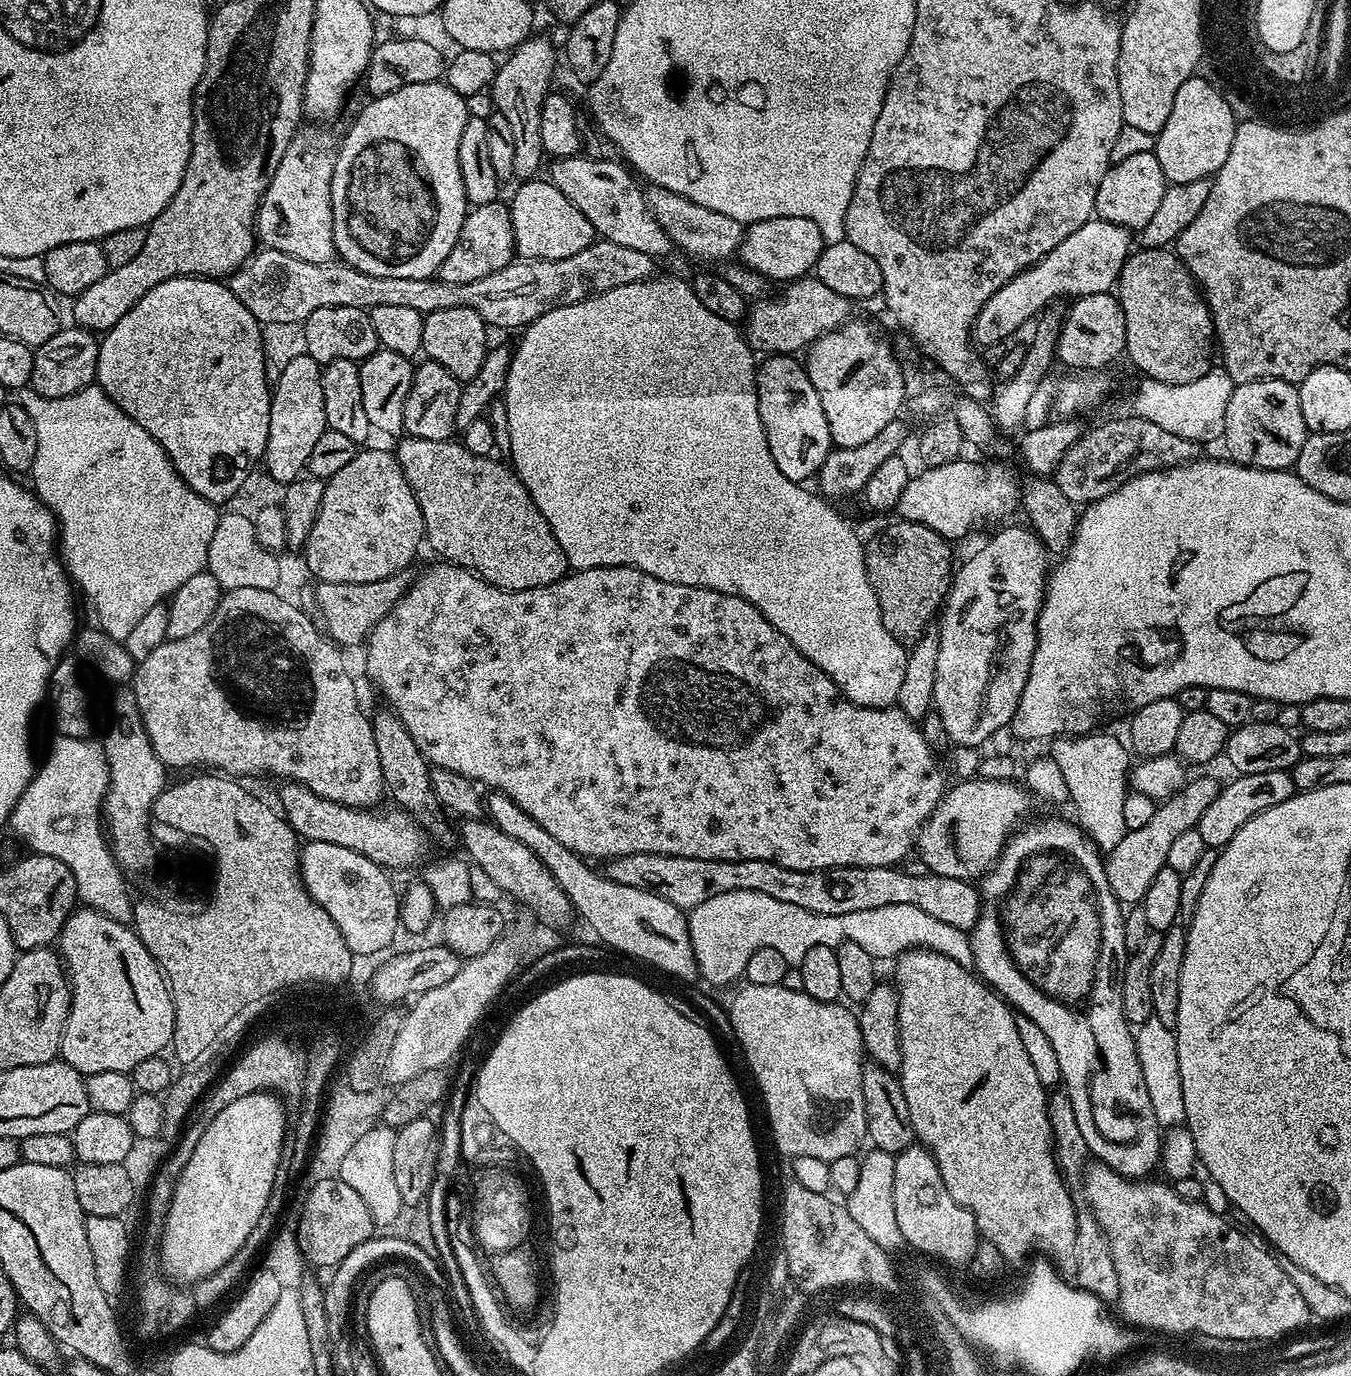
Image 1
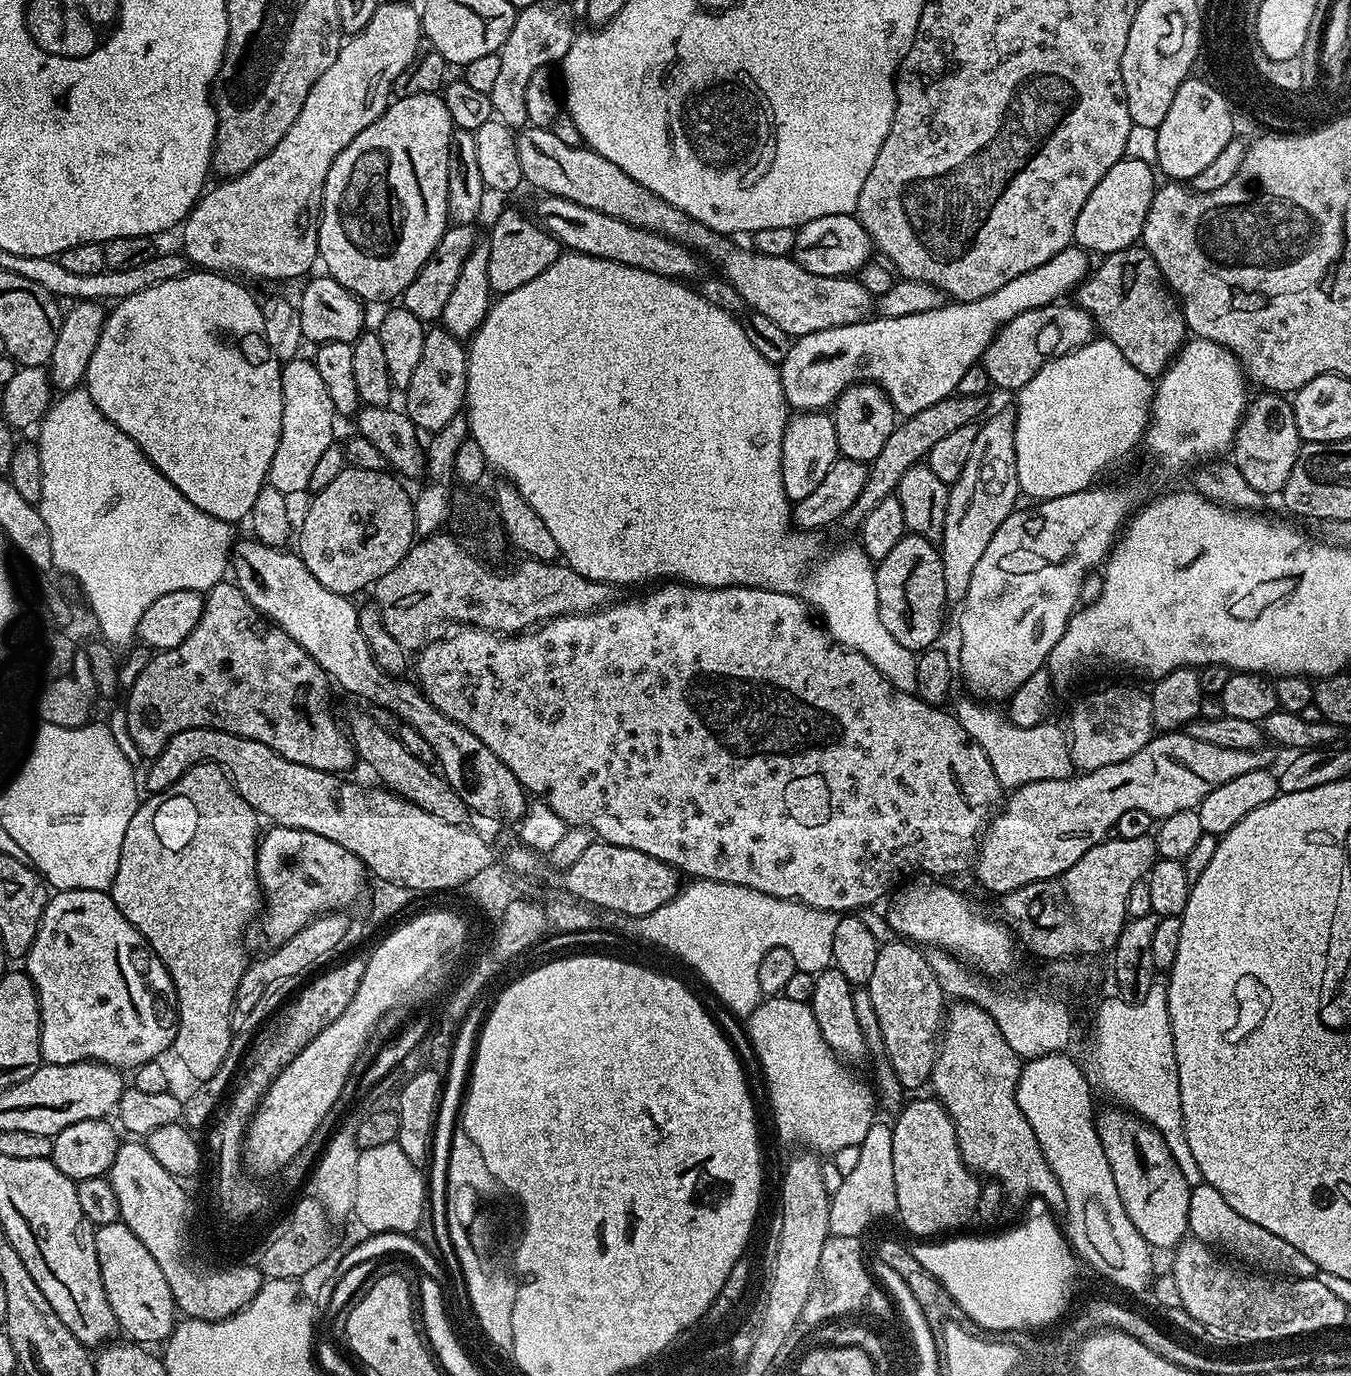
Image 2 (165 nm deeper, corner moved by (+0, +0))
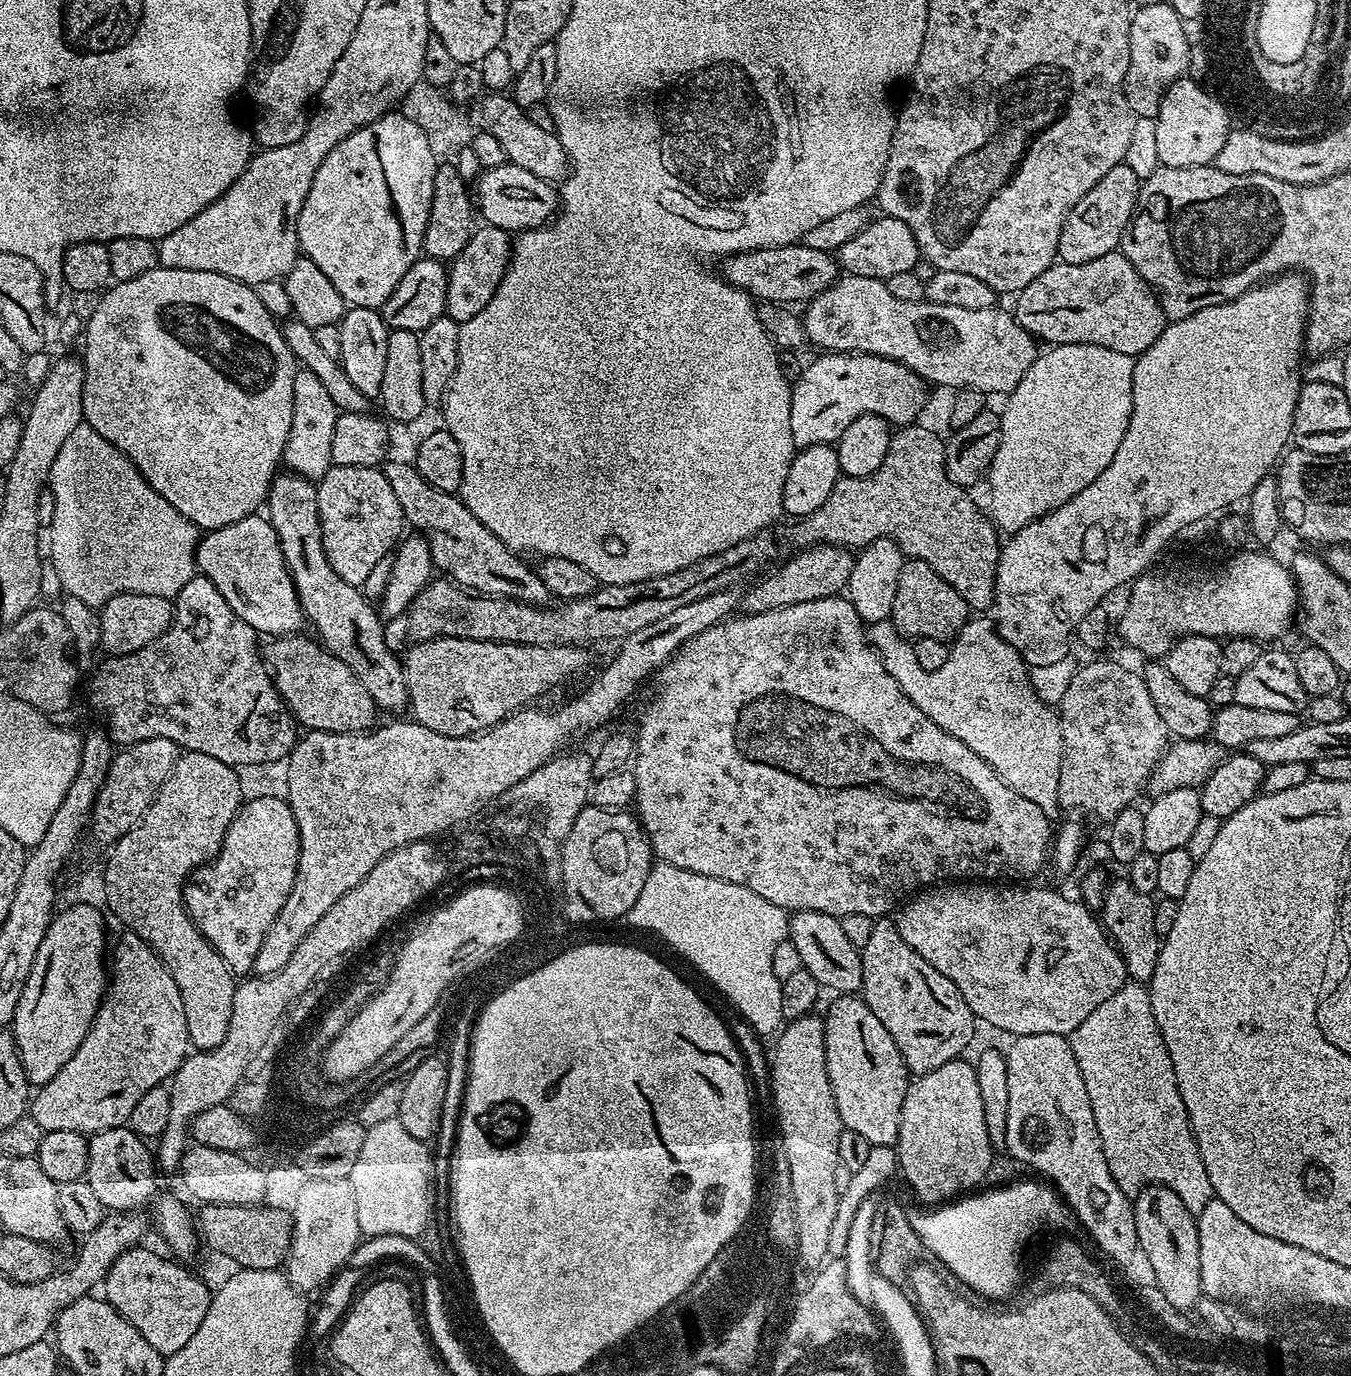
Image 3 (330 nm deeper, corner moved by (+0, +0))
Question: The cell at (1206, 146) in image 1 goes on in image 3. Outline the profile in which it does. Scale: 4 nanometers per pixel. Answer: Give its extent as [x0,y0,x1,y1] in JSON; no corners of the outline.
[1154,78,1230,168]

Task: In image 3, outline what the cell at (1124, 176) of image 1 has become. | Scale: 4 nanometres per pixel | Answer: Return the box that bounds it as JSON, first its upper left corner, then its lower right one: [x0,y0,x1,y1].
[1057,162,1141,264]

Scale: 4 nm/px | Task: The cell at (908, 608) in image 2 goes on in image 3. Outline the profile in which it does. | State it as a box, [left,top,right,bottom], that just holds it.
[892,559,970,642]

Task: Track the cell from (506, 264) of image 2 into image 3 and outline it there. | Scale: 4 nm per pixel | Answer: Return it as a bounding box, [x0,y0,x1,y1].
[446,224,514,324]

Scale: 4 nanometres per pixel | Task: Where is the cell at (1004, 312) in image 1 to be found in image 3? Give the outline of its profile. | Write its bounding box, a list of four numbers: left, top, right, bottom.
[790,352,929,449]

